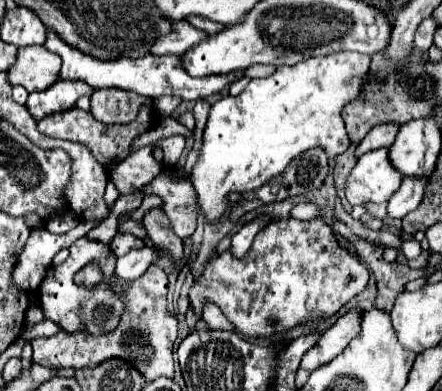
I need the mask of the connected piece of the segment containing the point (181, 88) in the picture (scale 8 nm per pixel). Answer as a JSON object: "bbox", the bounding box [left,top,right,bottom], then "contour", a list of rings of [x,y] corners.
{"bbox":[45,30,245,100],"contour":[[[47,30],[47,42],[45,48],[51,52],[57,52],[63,58],[63,68],[59,72],[59,78],[63,80],[83,80],[93,88],[121,88],[129,92],[137,92],[145,98],[159,98],[159,96],[179,96],[183,100],[205,100],[213,94],[219,94],[221,90],[229,88],[233,82],[245,76],[245,70],[225,74],[225,76],[203,76],[203,78],[193,78],[181,68],[181,58],[179,56],[153,56],[147,54],[143,58],[119,58],[119,60],[97,60],[93,56],[87,56],[71,46],[67,46],[53,30]]]}

